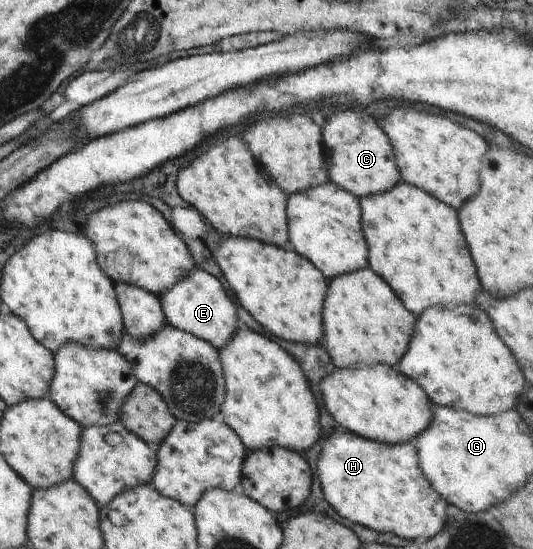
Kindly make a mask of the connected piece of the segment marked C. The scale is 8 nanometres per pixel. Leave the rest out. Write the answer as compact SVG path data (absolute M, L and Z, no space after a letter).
M353 109L335 112L325 120L321 120L321 116L319 118L322 126L321 145L328 160L330 181L339 188L360 199L387 192L402 181L393 147L377 118Z

